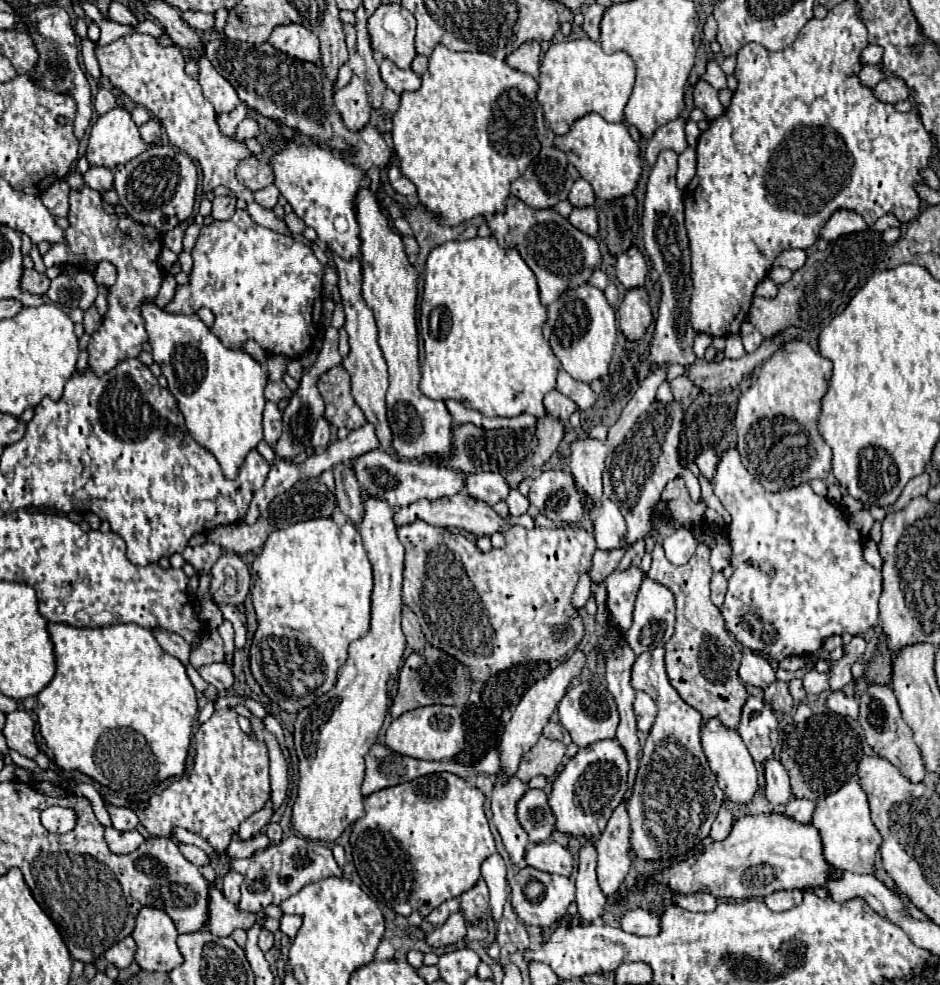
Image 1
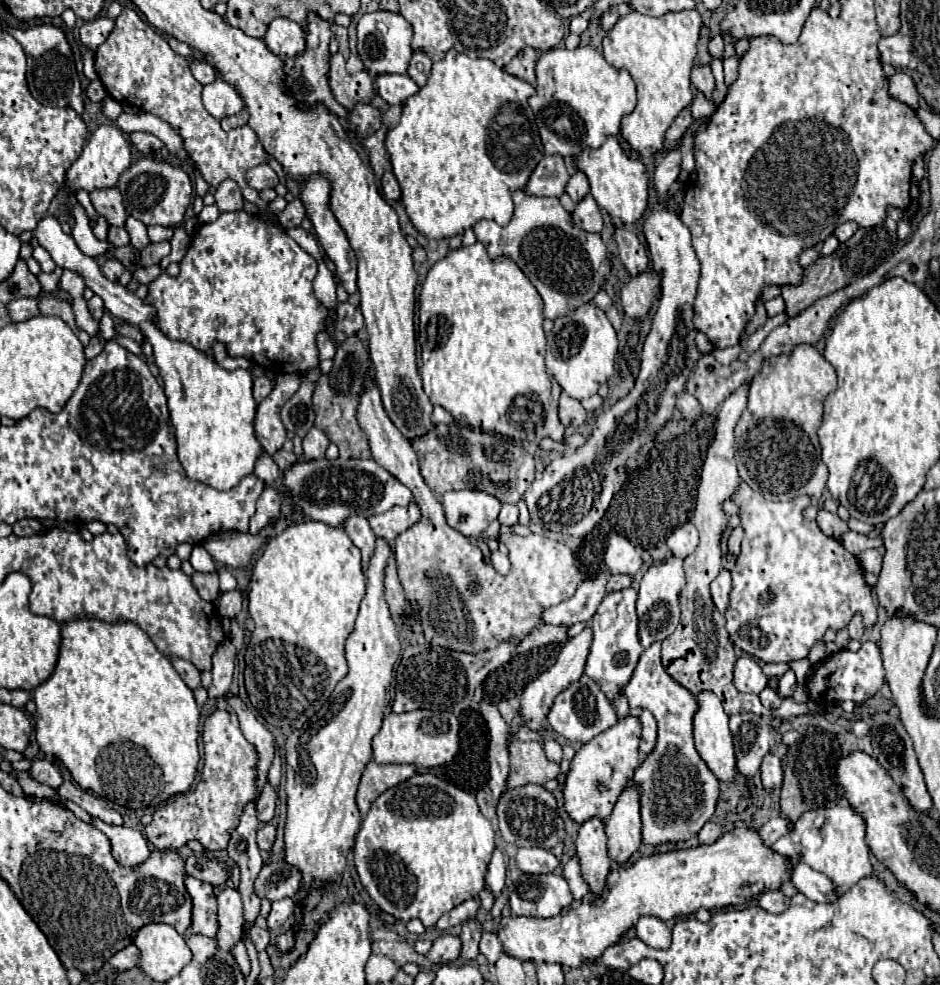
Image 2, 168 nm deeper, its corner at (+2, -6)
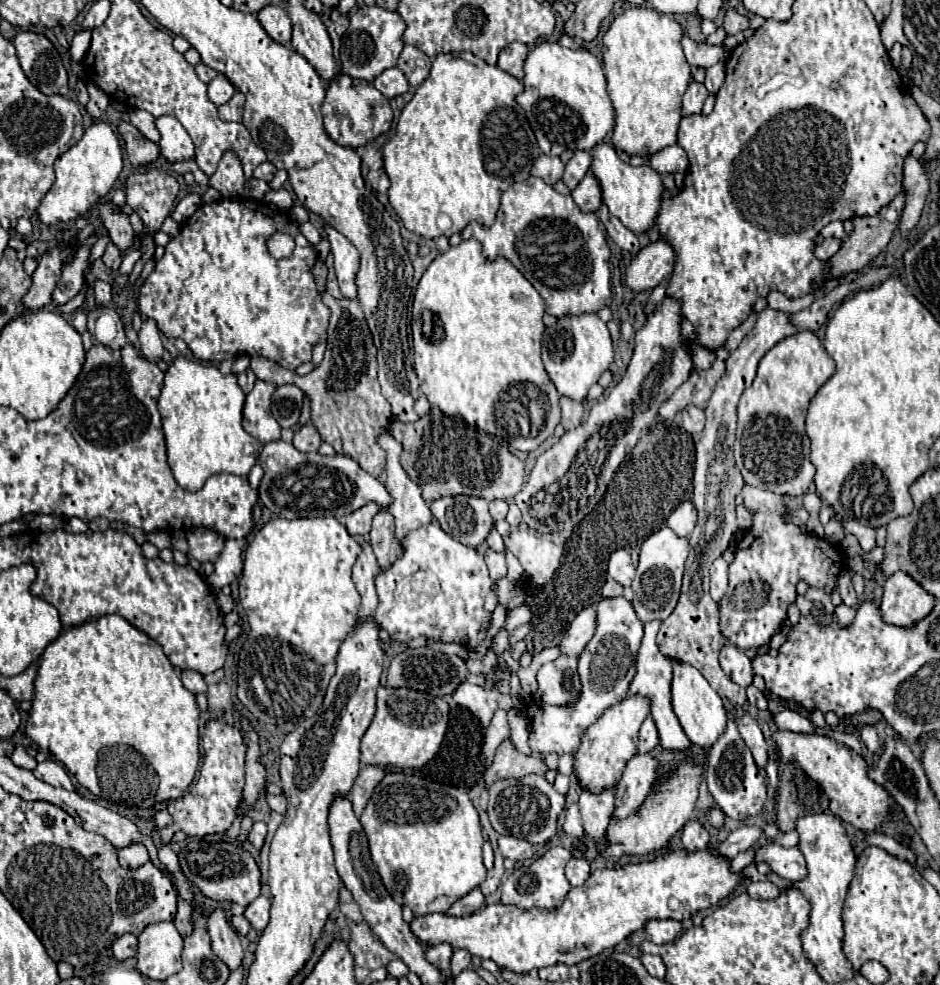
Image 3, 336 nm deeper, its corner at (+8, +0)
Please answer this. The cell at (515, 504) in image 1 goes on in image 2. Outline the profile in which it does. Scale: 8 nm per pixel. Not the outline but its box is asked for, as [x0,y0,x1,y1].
[497,505,519,527]

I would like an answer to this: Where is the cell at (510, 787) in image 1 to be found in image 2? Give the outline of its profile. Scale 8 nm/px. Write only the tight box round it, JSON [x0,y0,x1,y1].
[479,699,509,801]

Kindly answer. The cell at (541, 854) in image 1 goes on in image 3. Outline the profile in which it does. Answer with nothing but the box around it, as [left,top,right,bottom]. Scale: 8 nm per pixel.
[499,837,533,861]

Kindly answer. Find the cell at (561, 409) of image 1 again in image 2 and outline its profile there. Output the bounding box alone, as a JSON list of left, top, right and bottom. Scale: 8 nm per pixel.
[559,393,587,427]

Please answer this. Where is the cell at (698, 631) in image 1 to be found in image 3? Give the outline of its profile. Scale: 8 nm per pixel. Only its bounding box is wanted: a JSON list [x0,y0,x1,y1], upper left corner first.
[657,309,797,709]

